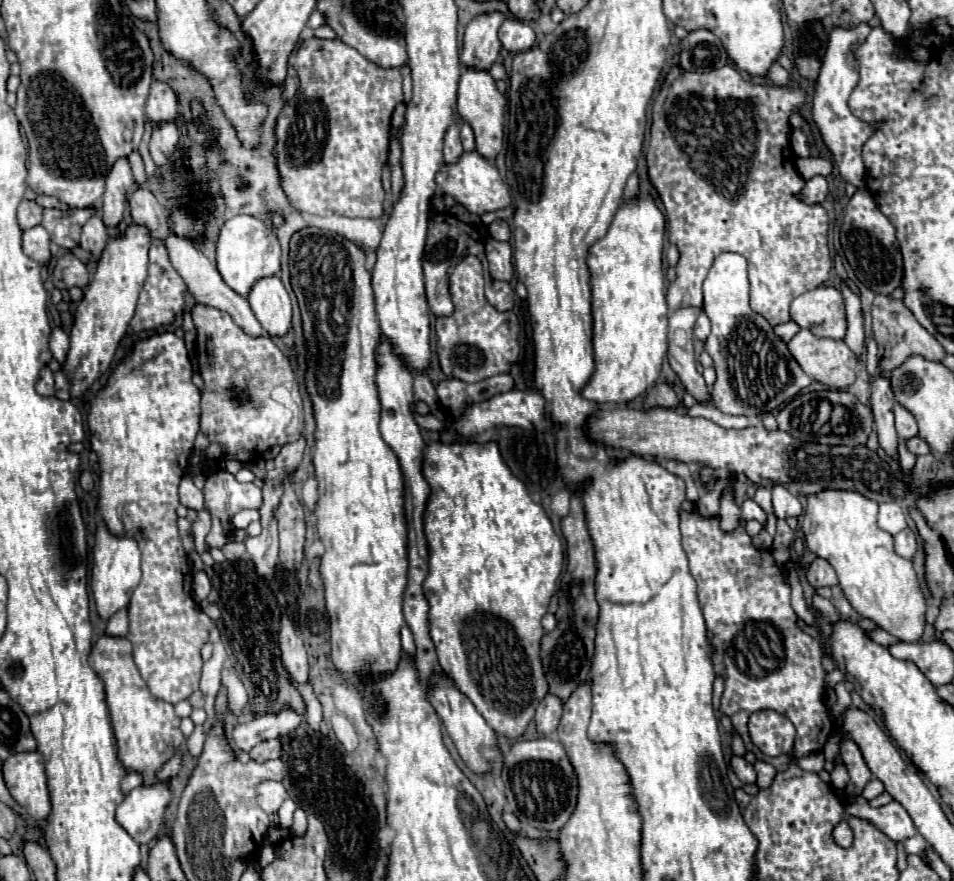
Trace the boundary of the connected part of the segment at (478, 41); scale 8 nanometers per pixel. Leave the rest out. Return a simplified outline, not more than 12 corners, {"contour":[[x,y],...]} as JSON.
{"contour":[[498,11],[476,15],[464,33],[460,63],[490,69],[498,59]]}

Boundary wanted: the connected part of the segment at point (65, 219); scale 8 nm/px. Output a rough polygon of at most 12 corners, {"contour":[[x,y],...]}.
{"contour":[[94,207],[44,209],[42,227],[64,249],[80,243]]}

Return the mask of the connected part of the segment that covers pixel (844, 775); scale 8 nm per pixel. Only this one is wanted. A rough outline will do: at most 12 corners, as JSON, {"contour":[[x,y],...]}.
{"contour":[[836,765],[830,777],[836,789],[850,781],[844,765]]}

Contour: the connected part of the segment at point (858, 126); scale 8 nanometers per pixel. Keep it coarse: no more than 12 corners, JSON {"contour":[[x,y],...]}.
{"contour":[[868,23],[830,31],[812,119],[840,175],[864,185],[872,127],[852,115]]}

